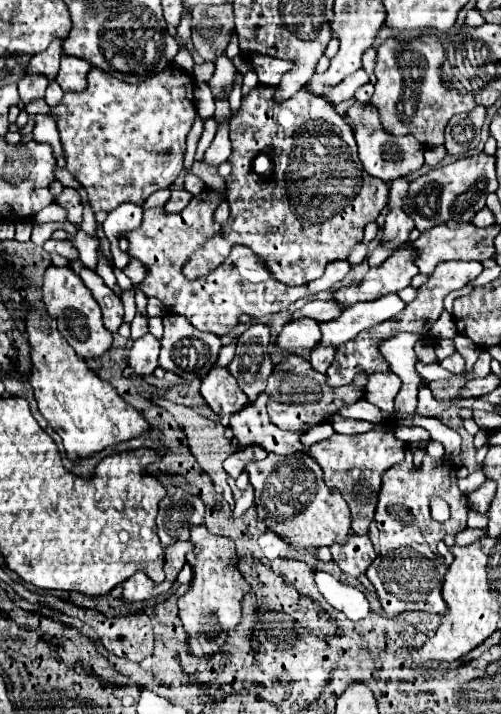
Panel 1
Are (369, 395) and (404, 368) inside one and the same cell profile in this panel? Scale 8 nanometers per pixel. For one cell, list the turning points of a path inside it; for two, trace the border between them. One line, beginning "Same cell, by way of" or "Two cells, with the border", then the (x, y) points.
Two cells, with the border (389, 372), (395, 373), (401, 379), (401, 389), (395, 398), (395, 411)

